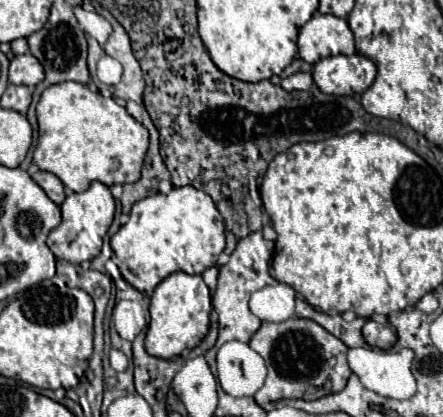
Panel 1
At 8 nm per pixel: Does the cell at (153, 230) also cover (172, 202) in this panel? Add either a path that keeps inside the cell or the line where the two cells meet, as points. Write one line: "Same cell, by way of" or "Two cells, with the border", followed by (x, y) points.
Same cell, by way of (164, 218)

